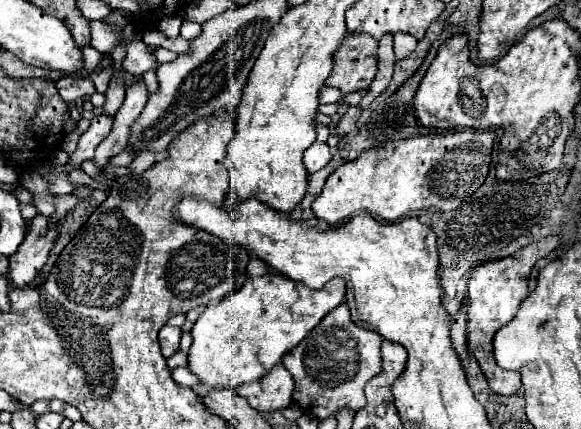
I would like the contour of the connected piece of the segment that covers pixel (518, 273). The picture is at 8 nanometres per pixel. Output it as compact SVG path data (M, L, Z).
M546 237L538 243L532 243L524 249L520 249L518 253L498 259L498 261L490 261L484 263L480 267L474 269L474 273L470 275L468 281L468 309L466 309L466 321L468 321L468 345L472 355L476 357L482 373L488 379L488 385L494 393L498 395L516 395L522 387L520 381L520 373L516 371L506 371L500 369L494 361L494 353L492 353L492 339L494 333L504 327L508 321L514 319L520 303L528 297L528 277L532 267L536 265L538 259L546 257L550 251L554 251L560 243L560 237Z

